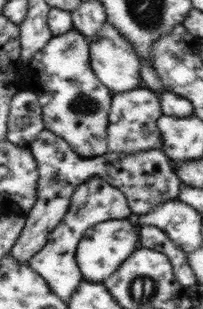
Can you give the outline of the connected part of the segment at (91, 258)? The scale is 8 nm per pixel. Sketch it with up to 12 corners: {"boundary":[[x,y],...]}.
{"boundary":[[128,218],[92,225],[76,252],[86,282],[104,284],[140,248]]}

